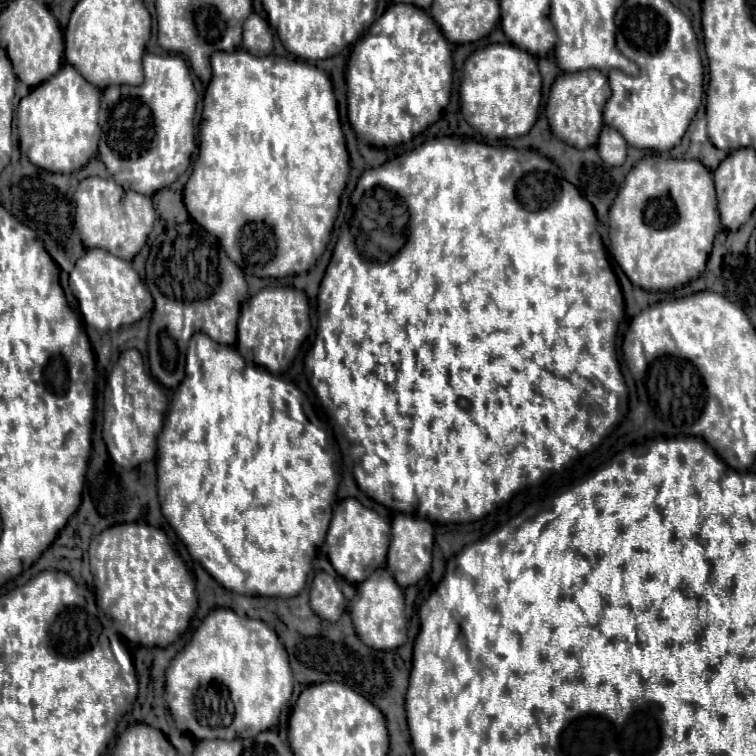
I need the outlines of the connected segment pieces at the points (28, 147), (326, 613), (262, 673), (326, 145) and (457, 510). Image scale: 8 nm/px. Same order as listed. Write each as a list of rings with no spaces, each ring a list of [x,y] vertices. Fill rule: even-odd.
[[[64,64],[56,76],[36,86],[18,106],[20,150],[28,160],[48,172],[76,172],[98,152],[101,135],[100,90],[92,86],[70,64]]]
[[[318,572],[310,586],[310,608],[324,620],[336,622],[346,610],[344,594],[340,592],[336,580],[326,572]]]
[[[228,608],[212,610],[194,632],[190,644],[174,656],[166,670],[166,702],[174,724],[180,732],[192,734],[196,740],[222,738],[232,740],[234,736],[254,736],[278,724],[282,706],[290,700],[294,690],[294,678],[288,664],[286,650],[278,640],[276,632],[262,620],[240,618]]]
[[[244,48],[212,54],[212,80],[204,94],[200,124],[200,156],[184,186],[184,204],[192,220],[220,240],[236,266],[258,278],[308,272],[330,242],[348,172],[350,158],[326,72],[296,58],[252,56]]]
[[[444,136],[432,138],[426,144],[394,160],[388,160],[378,168],[364,170],[356,184],[352,206],[358,212],[356,218],[350,220],[350,228],[342,226],[324,280],[320,284],[317,336],[305,358],[304,371],[332,421],[333,434],[338,437],[336,439],[343,461],[345,465],[351,466],[360,490],[390,510],[416,514],[440,524],[480,520],[522,488],[526,472],[538,468],[542,472],[551,470],[553,473],[554,458],[558,454],[576,450],[580,452],[581,459],[593,458],[593,451],[628,412],[627,387],[615,347],[616,328],[624,316],[624,298],[608,253],[600,240],[594,208],[568,180],[546,180],[546,190],[550,192],[546,206],[538,212],[524,210],[516,200],[516,184],[526,172],[534,172],[534,168],[539,172],[550,170],[558,174],[558,170],[554,170],[555,164],[546,166],[542,156],[536,158],[536,154],[530,150],[494,147],[470,138]],[[460,398],[470,398],[468,410],[458,406]]]

